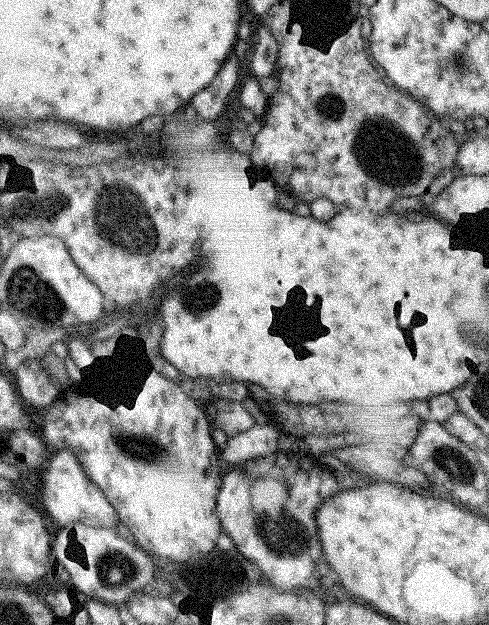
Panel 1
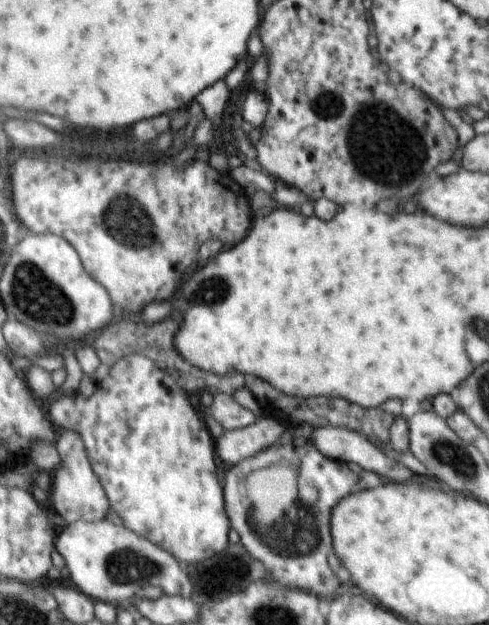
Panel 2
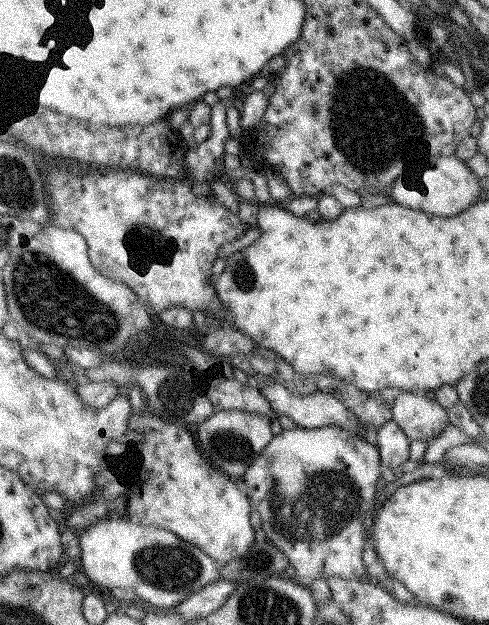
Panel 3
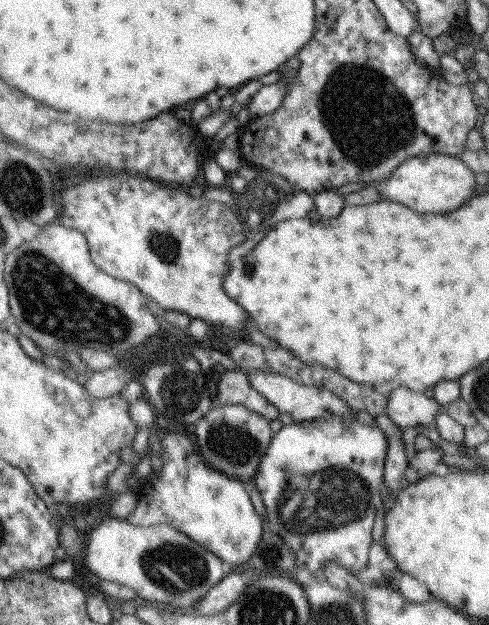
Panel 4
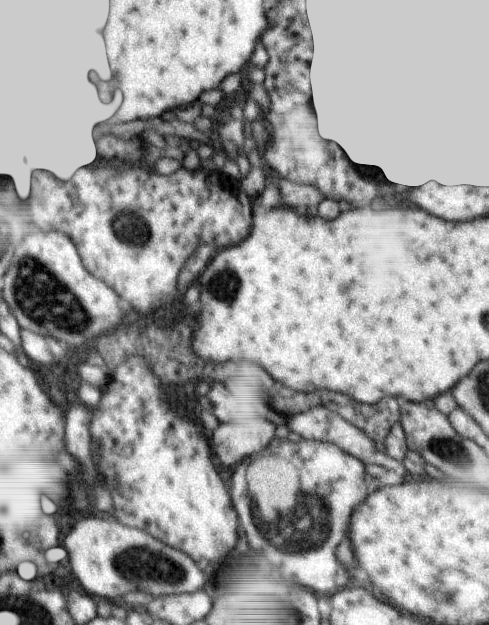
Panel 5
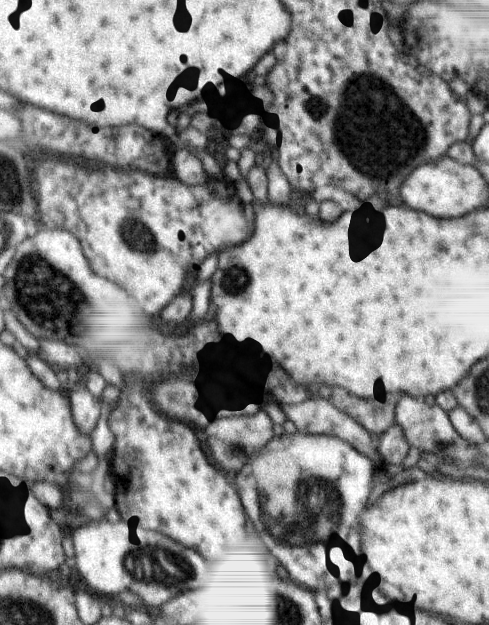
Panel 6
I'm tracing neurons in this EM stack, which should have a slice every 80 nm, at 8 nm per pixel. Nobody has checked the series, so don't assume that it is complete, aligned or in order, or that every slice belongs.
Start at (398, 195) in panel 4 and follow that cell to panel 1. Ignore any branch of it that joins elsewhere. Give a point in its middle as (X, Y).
(475, 203)

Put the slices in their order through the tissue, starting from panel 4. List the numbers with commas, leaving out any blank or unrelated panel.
4, 3, 6, 5, 2, 1

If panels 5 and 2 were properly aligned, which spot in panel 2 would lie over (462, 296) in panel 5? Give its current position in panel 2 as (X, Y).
(462, 296)

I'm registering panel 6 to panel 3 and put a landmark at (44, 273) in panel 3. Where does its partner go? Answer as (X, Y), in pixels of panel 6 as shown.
(44, 273)

